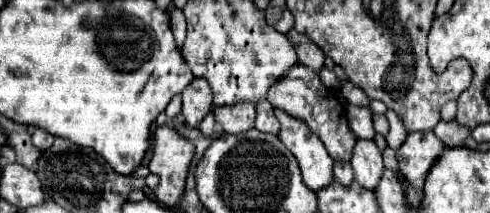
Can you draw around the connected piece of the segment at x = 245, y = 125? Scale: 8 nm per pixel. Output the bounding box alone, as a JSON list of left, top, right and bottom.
[213,103,255,133]

